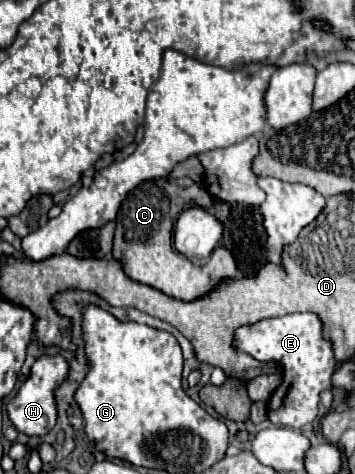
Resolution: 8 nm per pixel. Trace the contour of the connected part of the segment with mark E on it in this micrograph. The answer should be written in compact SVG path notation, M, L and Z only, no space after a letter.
M292 313L244 325L236 331L234 347L246 351L254 359L276 359L282 365L282 385L268 403L268 419L274 425L302 429L318 417L320 393L324 389L332 389L330 379L336 369L336 361L332 345L322 337L322 323L314 313Z

